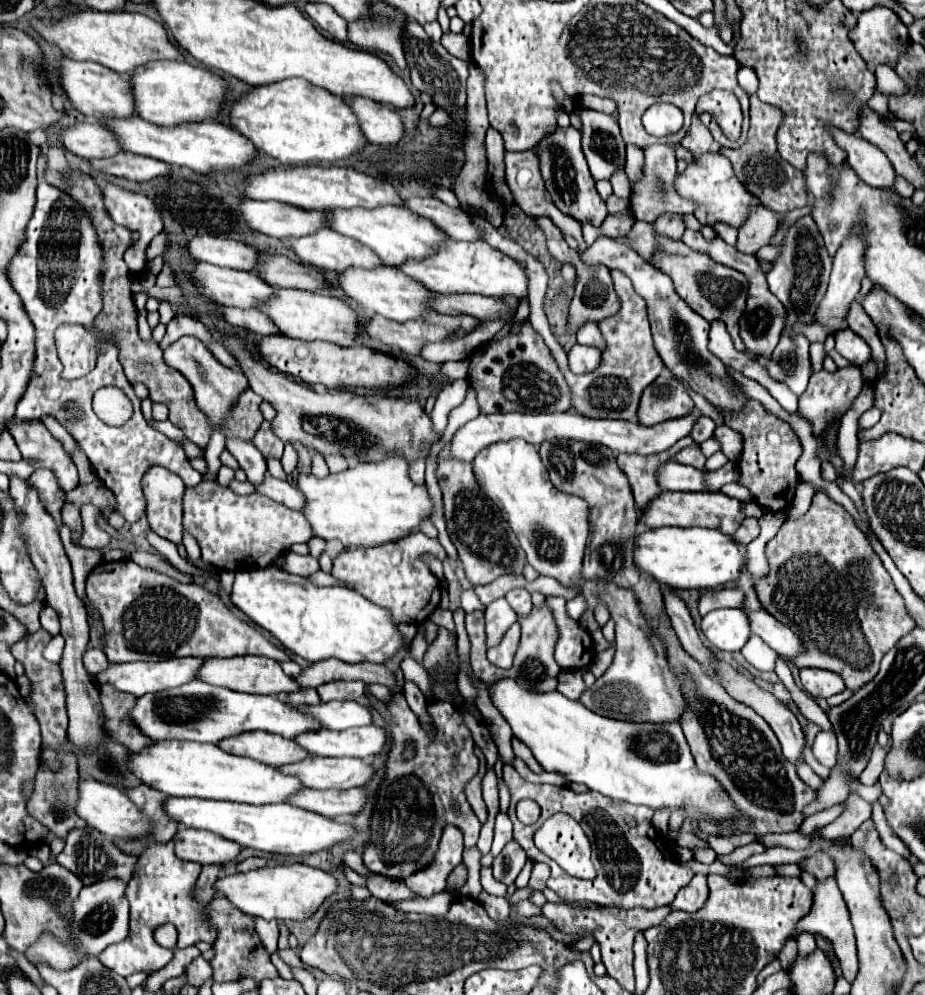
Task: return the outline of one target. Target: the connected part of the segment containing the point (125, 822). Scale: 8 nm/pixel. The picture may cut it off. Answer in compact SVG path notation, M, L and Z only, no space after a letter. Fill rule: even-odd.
M80 779L78 781L78 799L76 799L76 813L82 817L90 827L98 829L108 837L144 837L150 829L150 821L144 817L142 811L114 785L96 779Z

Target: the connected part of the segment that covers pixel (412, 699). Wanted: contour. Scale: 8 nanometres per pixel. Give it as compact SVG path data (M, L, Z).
M406 681L406 685L404 685L404 697L406 697L410 709L422 719L422 725L426 729L432 729L432 725L428 721L428 713L426 713L426 697L418 689L418 685L414 685L412 681Z

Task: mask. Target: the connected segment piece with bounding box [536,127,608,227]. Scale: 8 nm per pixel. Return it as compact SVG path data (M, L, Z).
M574 127L568 129L558 129L550 135L544 137L538 145L538 157L540 157L540 171L542 179L546 183L546 191L552 199L552 203L566 215L572 215L574 219L582 223L592 223L594 227L600 227L602 221L606 219L606 203L600 199L594 179L588 171L588 163L584 159L582 147L580 147L580 133Z

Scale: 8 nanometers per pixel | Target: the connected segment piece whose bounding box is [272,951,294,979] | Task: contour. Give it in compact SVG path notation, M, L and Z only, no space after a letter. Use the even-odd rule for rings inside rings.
M276 951L276 953L272 953L272 961L274 961L274 965L276 965L276 969L278 969L280 977L284 977L284 979L294 979L294 973L292 973L290 965L282 961L282 957L278 955L278 951Z

